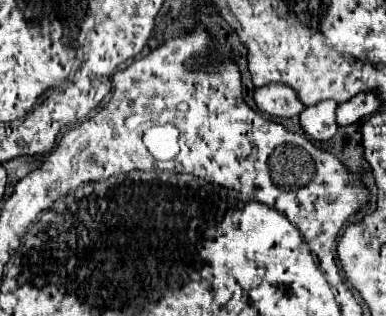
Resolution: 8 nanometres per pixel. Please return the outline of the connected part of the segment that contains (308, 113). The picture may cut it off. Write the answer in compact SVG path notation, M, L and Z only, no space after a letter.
M327 99L313 107L307 107L301 117L301 127L305 133L309 133L317 141L327 141L337 133L337 121L335 121L337 101Z

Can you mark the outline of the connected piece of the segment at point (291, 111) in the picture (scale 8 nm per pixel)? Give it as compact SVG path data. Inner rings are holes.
M269 83L265 87L257 87L253 99L259 111L277 117L295 117L305 109L305 105L297 99L297 93L283 83Z

